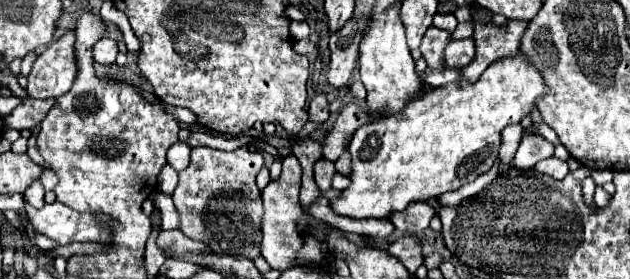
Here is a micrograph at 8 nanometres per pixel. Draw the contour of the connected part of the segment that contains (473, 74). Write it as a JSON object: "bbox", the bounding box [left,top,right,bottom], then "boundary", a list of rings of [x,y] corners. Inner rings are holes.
{"bbox":[460,21,526,83],"boundary":[[[474,21],[472,39],[476,43],[476,57],[460,71],[460,79],[474,83],[494,61],[514,57],[524,29],[526,21],[510,21],[506,27]]]}

